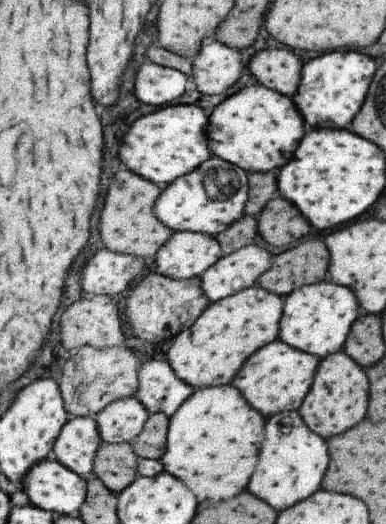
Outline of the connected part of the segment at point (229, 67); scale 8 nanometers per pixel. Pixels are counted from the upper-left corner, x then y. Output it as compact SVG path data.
M207 36L200 53L191 60L191 84L203 94L221 94L241 76L243 64L235 48L229 48L213 36Z

